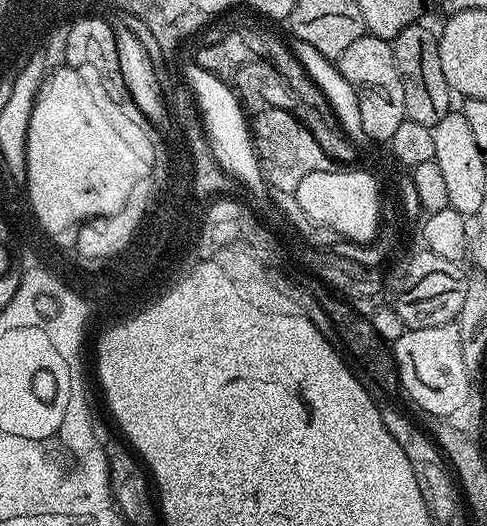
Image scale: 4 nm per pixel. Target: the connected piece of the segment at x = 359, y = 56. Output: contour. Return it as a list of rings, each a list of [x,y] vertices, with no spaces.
[[[366,33],[342,53],[335,64],[358,98],[360,120],[367,139],[381,145],[388,144],[389,139],[395,137],[395,129],[399,129],[406,119],[403,81],[399,77],[392,42]]]

